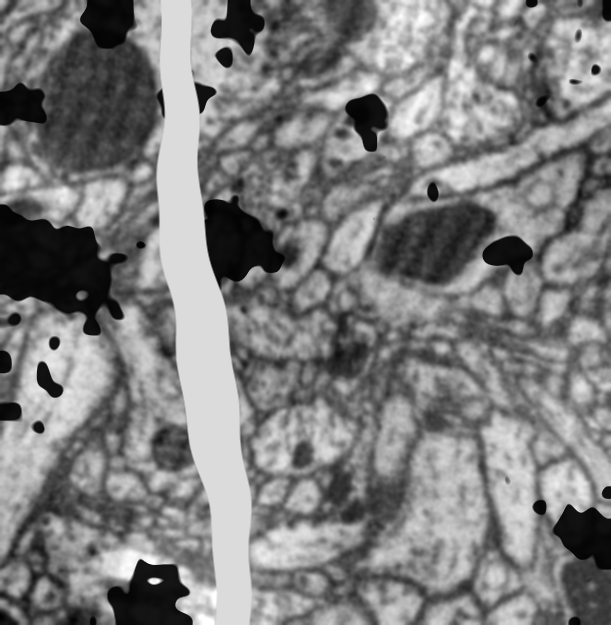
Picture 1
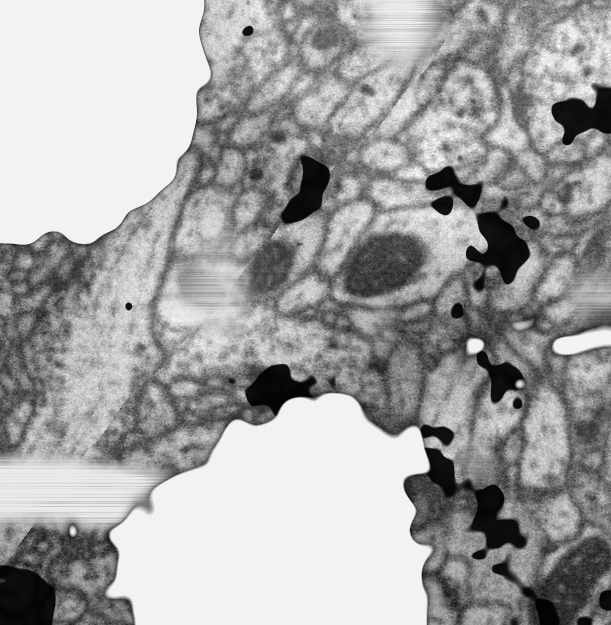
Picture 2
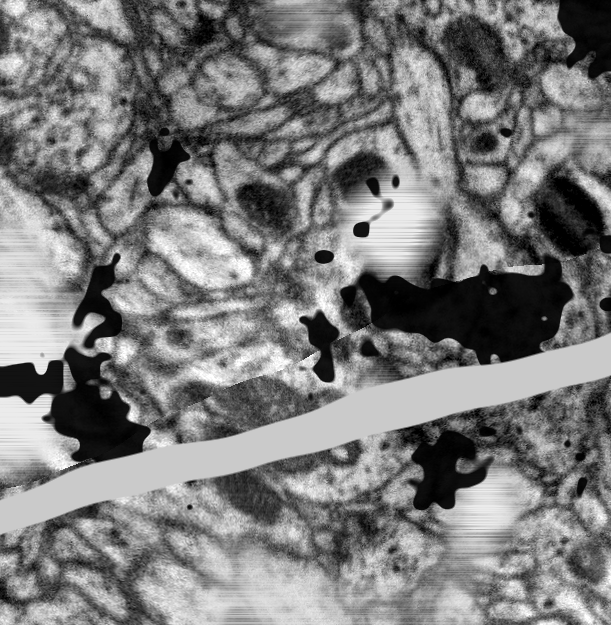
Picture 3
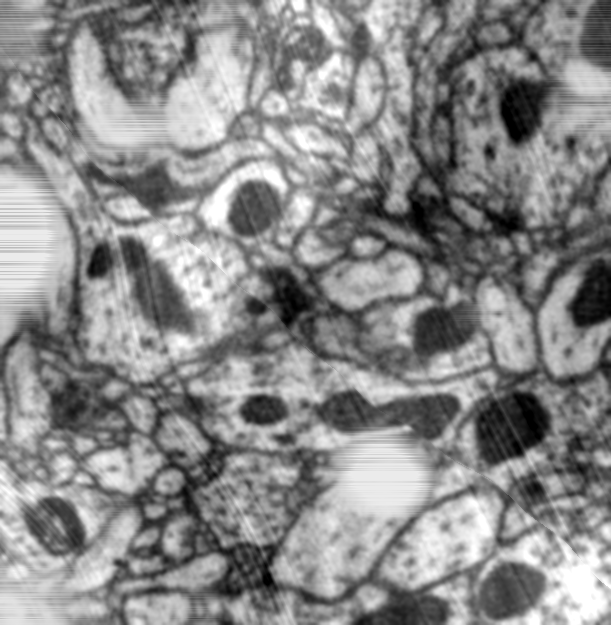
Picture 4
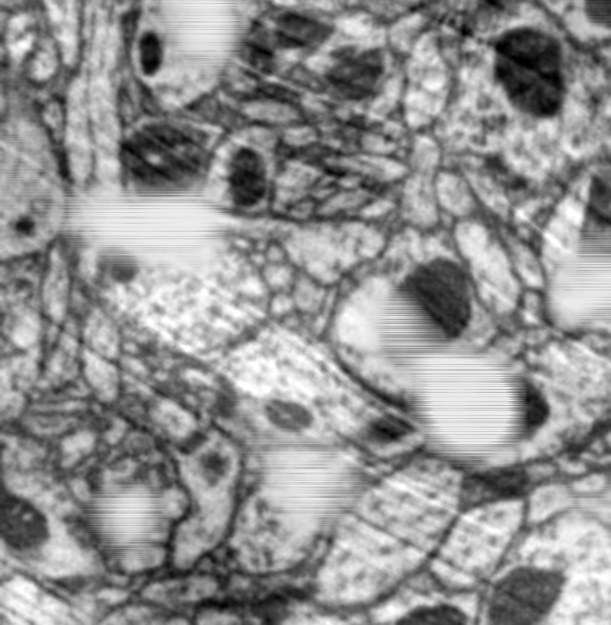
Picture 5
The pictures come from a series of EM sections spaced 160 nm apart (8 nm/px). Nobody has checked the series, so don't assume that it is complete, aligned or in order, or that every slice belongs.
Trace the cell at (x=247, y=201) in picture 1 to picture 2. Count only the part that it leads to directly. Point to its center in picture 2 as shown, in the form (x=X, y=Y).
(x=269, y=166)

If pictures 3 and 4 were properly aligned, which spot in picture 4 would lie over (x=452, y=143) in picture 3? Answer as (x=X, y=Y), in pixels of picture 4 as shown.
(x=158, y=187)

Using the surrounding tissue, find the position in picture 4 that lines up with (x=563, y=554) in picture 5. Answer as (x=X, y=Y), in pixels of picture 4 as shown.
(x=553, y=543)

